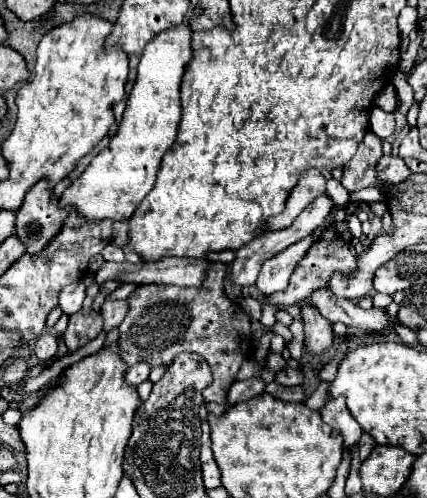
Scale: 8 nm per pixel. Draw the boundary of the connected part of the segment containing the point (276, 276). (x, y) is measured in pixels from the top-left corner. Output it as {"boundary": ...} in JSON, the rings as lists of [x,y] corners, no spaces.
{"boundary":[[[312,236],[298,240],[296,244],[288,246],[286,250],[278,252],[274,258],[266,260],[262,264],[262,270],[258,274],[258,290],[262,294],[274,294],[280,290],[286,290],[286,284],[290,280],[290,274],[294,272],[296,264],[300,262],[300,258],[306,254],[306,250],[312,246]]]}

